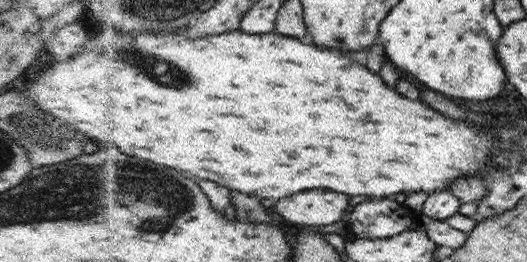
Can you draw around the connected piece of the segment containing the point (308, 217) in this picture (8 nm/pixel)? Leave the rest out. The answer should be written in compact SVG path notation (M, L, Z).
M301 192L299 196L291 196L291 198L285 198L285 200L279 200L277 202L277 212L283 216L287 221L293 222L293 224L304 224L310 228L310 226L325 226L326 224L335 224L342 220L349 208L349 196L345 194L339 194L339 192Z

